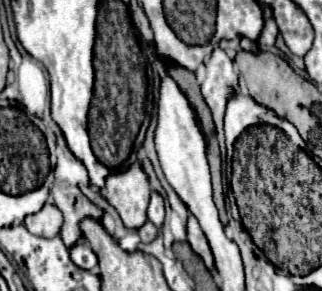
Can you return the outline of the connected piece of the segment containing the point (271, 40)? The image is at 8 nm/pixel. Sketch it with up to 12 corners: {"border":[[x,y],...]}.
{"border":[[266,20],[258,44],[272,48],[276,44],[276,22]]}

